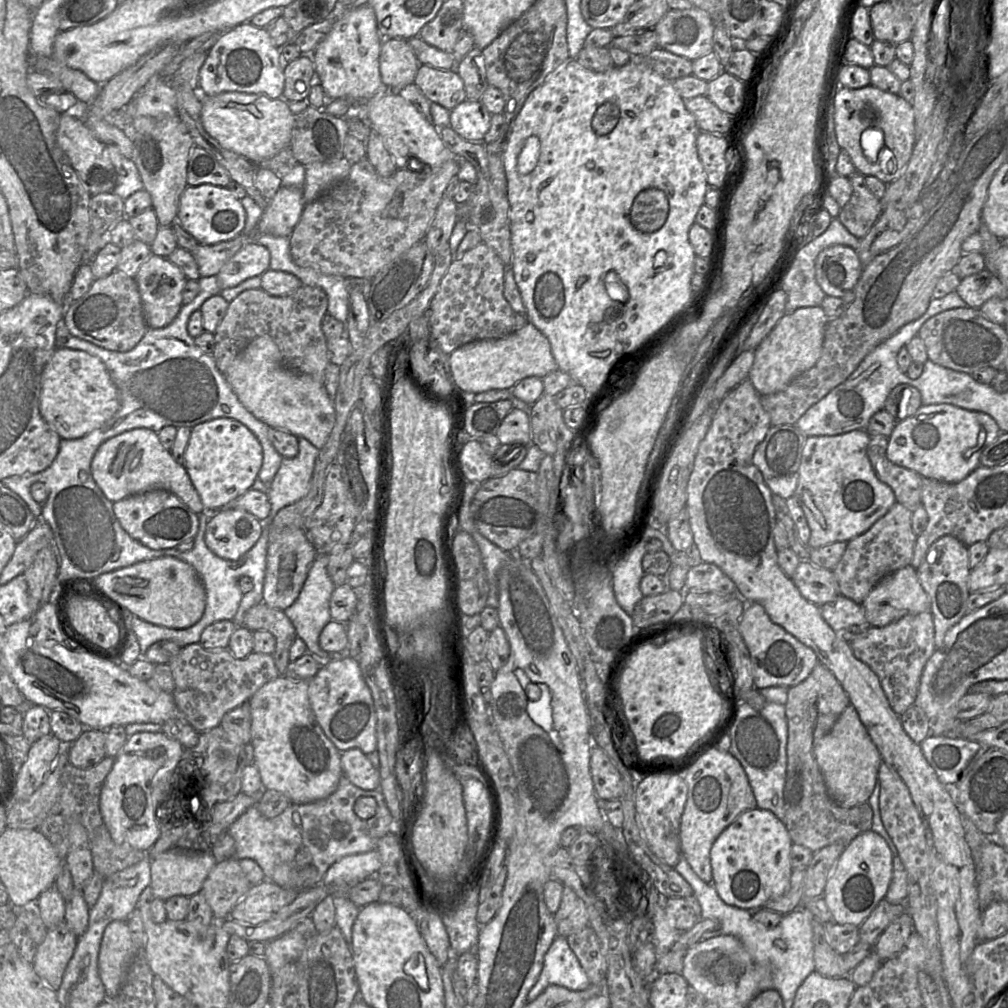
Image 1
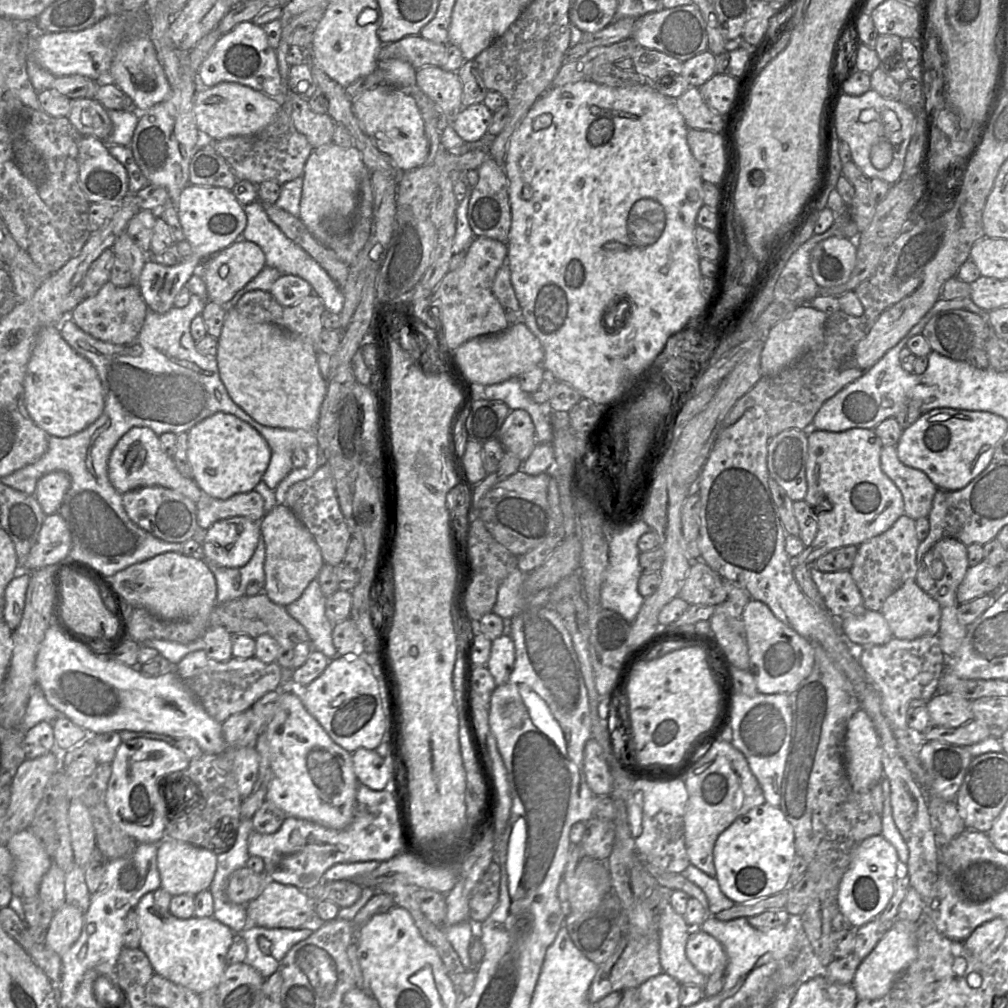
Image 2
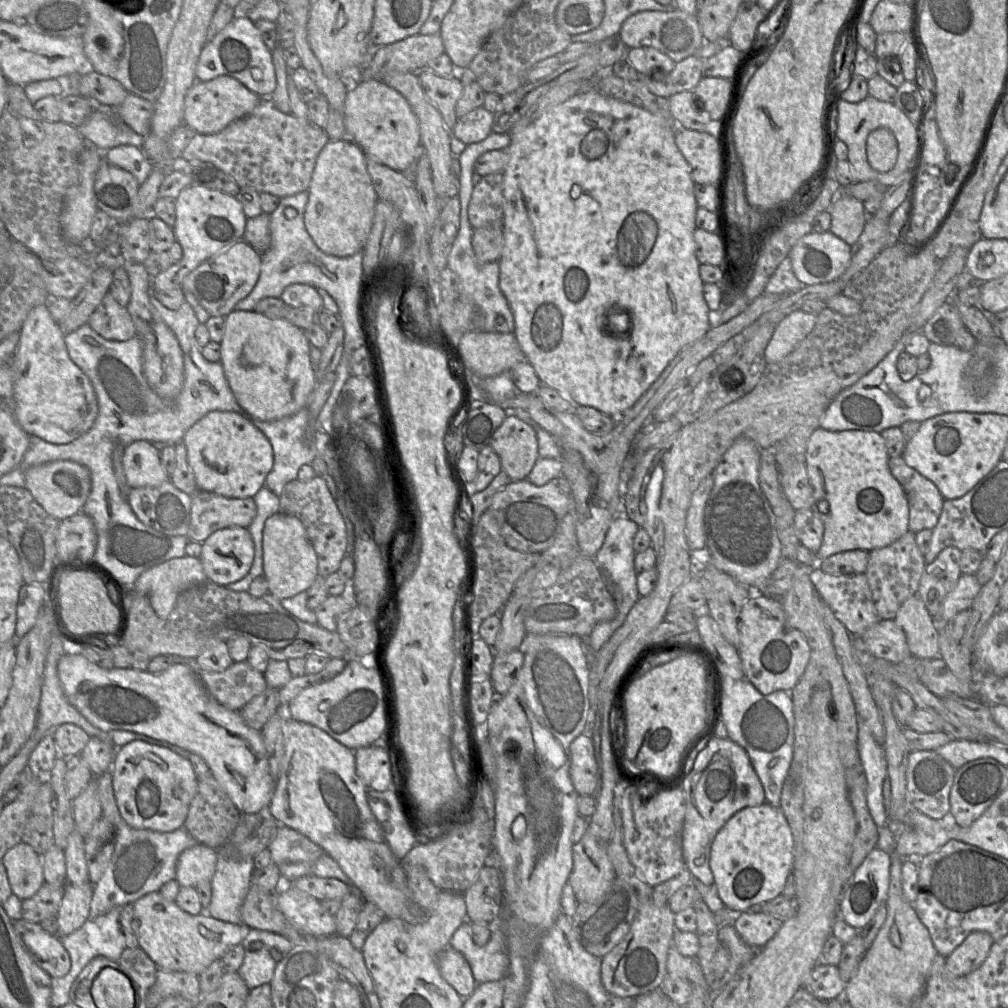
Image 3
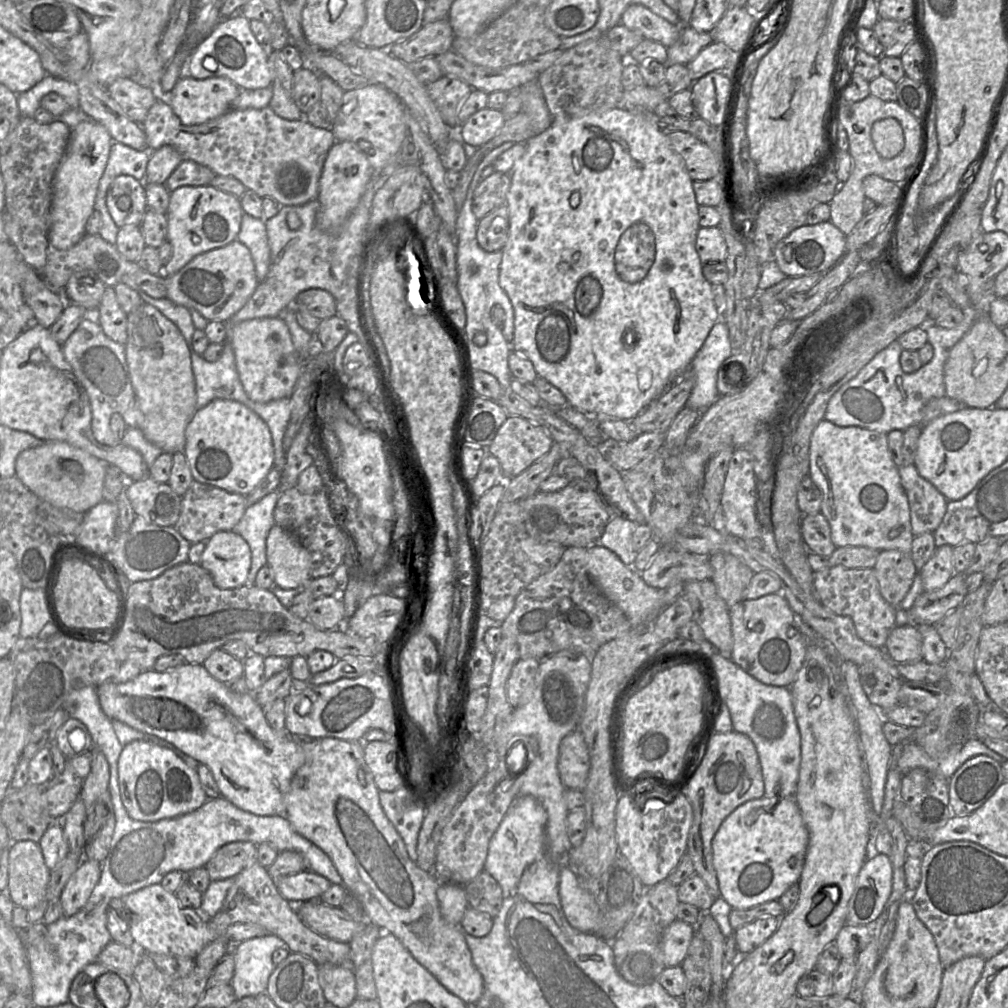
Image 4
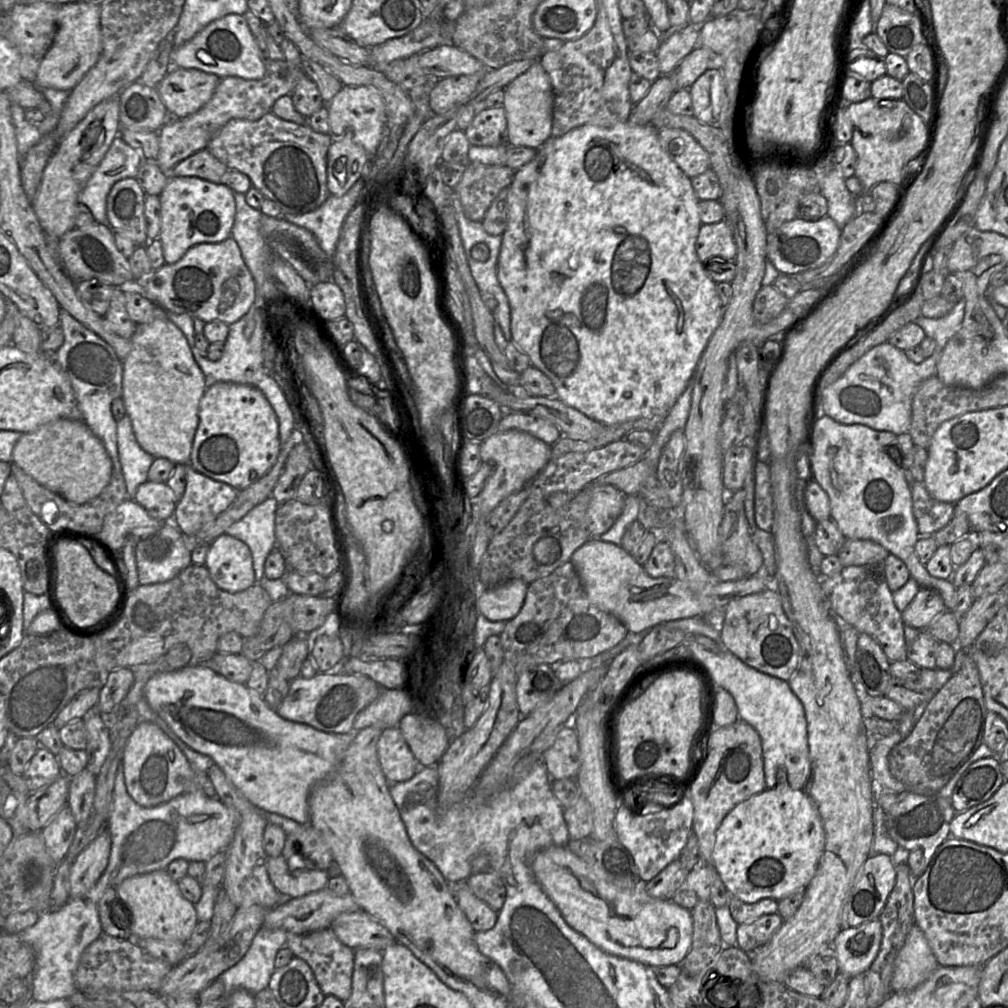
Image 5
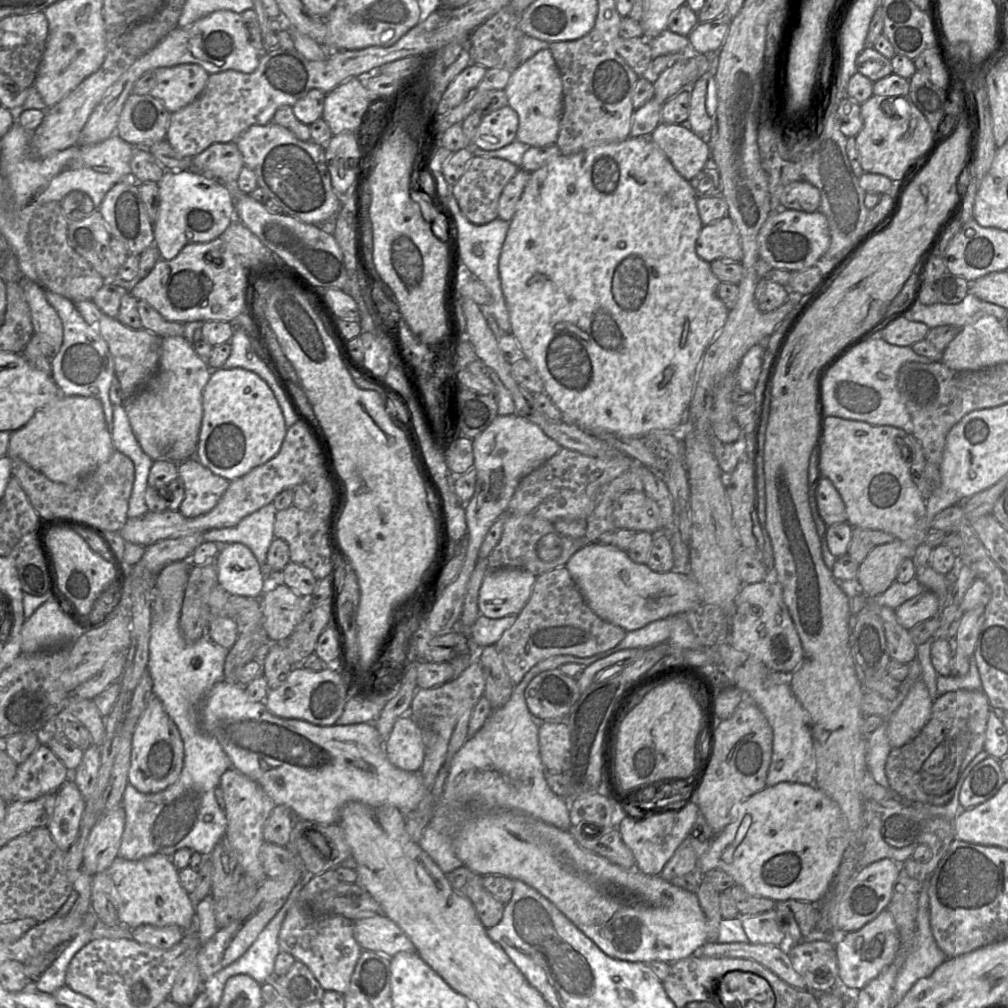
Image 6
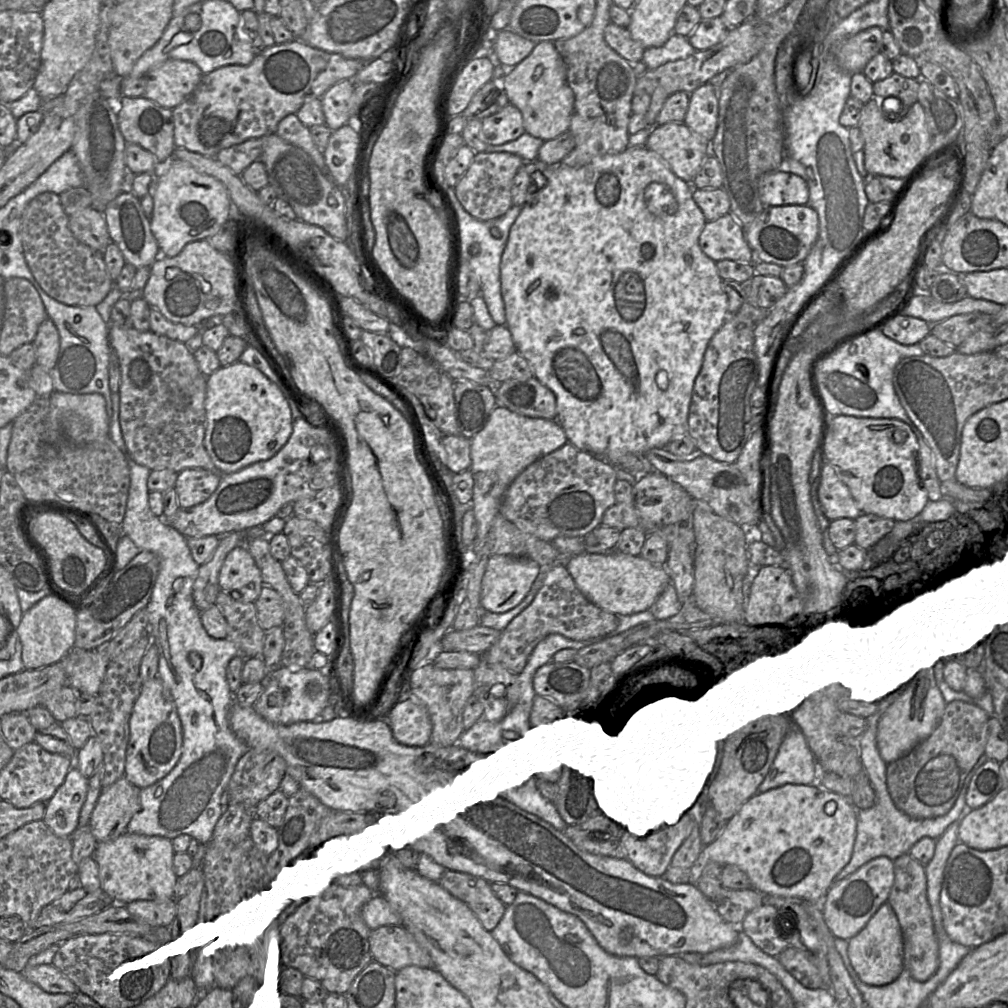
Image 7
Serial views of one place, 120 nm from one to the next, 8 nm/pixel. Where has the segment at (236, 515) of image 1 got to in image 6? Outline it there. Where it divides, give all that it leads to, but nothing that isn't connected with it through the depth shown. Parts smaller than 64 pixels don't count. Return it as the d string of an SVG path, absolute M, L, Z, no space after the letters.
M241 543L220 546L214 559L219 585L231 595L260 598L267 578L253 552Z

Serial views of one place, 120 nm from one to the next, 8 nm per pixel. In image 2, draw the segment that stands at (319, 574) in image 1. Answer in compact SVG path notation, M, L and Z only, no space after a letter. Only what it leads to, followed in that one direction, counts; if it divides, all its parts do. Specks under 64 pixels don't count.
M315 578L308 584L302 595L285 606L285 609L290 616L304 626L313 650L323 653L330 660L341 655L337 655L332 642L334 625L325 614L326 598Z

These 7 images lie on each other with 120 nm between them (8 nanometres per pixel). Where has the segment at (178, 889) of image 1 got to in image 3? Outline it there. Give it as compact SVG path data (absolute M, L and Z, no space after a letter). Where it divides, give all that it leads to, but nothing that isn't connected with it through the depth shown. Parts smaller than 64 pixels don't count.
M197 843L184 850L178 857L175 880L180 887L195 887L203 881L211 881L217 865L218 851L204 844Z

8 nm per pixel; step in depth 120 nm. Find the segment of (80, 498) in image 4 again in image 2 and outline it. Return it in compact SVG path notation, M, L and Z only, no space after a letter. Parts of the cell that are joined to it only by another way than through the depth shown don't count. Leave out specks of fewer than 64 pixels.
M52 471L37 481L34 496L45 515L58 512L70 485L70 475L65 471Z

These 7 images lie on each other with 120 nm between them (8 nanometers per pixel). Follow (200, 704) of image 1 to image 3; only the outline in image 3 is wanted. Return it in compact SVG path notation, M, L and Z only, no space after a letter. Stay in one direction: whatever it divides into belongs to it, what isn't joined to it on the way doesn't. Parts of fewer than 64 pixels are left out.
M247 660L234 662L219 672L198 670L198 675L208 693L232 711L240 711L268 688L264 674L254 669Z

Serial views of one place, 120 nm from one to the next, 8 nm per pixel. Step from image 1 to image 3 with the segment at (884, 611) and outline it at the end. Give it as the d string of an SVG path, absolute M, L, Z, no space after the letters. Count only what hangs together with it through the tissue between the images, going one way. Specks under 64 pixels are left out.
M917 594L904 600L896 612L894 621L905 633L912 655L920 659L939 656L935 621Z

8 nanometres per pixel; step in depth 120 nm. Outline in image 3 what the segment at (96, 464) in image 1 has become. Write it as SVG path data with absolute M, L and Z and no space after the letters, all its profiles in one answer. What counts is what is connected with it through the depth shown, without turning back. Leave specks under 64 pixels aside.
M137 440L125 447L123 468L129 488L160 486L170 481L160 461L160 449L147 440Z

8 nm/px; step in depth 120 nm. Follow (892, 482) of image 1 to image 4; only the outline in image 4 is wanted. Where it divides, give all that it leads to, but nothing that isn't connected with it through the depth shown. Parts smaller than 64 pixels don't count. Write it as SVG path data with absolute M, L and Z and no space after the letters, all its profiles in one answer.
M902 465L898 473L908 499L913 536L933 532L945 514L948 500L919 475L914 465Z

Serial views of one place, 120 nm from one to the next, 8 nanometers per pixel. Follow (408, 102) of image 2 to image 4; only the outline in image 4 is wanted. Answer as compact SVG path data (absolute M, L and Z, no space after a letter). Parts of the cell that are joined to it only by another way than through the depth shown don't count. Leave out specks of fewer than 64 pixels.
M379 84L345 91L340 110L332 123L336 141L349 141L365 154L373 170L381 170L394 161L405 137L405 106L400 99Z

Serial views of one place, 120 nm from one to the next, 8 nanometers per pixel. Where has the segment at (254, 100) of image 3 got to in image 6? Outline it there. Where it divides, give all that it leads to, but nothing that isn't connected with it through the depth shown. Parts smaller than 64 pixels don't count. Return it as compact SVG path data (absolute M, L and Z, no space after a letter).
M180 64L156 69L156 83L150 95L175 113L193 102L204 90L209 74L197 64Z

